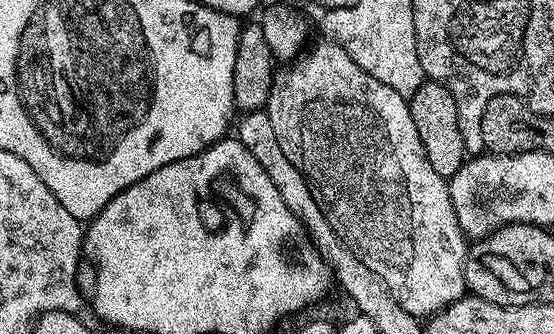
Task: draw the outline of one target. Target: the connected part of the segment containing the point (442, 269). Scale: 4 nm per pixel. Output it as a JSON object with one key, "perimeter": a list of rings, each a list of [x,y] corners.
{"perimeter":[[[327,38],[321,39],[321,41],[321,44],[314,46],[312,44],[303,53],[302,58],[292,60],[285,67],[288,68],[285,72],[284,69],[277,71],[266,109],[271,125],[274,126],[275,137],[278,140],[284,140],[284,148],[288,148],[287,158],[296,160],[294,166],[300,164],[298,170],[304,168],[302,175],[308,172],[307,176],[312,176],[312,180],[316,180],[316,188],[320,188],[319,200],[324,200],[321,209],[328,208],[325,216],[329,220],[330,226],[337,232],[338,238],[354,252],[362,263],[365,263],[374,274],[380,277],[389,288],[390,294],[401,304],[403,310],[417,318],[431,317],[441,308],[453,304],[454,301],[460,300],[466,294],[464,258],[468,254],[470,244],[456,221],[456,208],[450,202],[448,180],[440,176],[438,170],[434,170],[434,166],[430,166],[430,162],[426,158],[426,150],[422,150],[422,138],[418,138],[418,126],[414,126],[414,118],[408,109],[409,101],[405,96],[398,94],[398,90],[390,90],[390,86],[386,86],[386,82],[378,82],[378,78],[366,74],[366,70],[362,70],[362,66],[358,66],[358,62],[354,62],[354,58],[350,58],[350,54],[346,54],[346,50],[342,50],[342,46],[338,46]]]}

